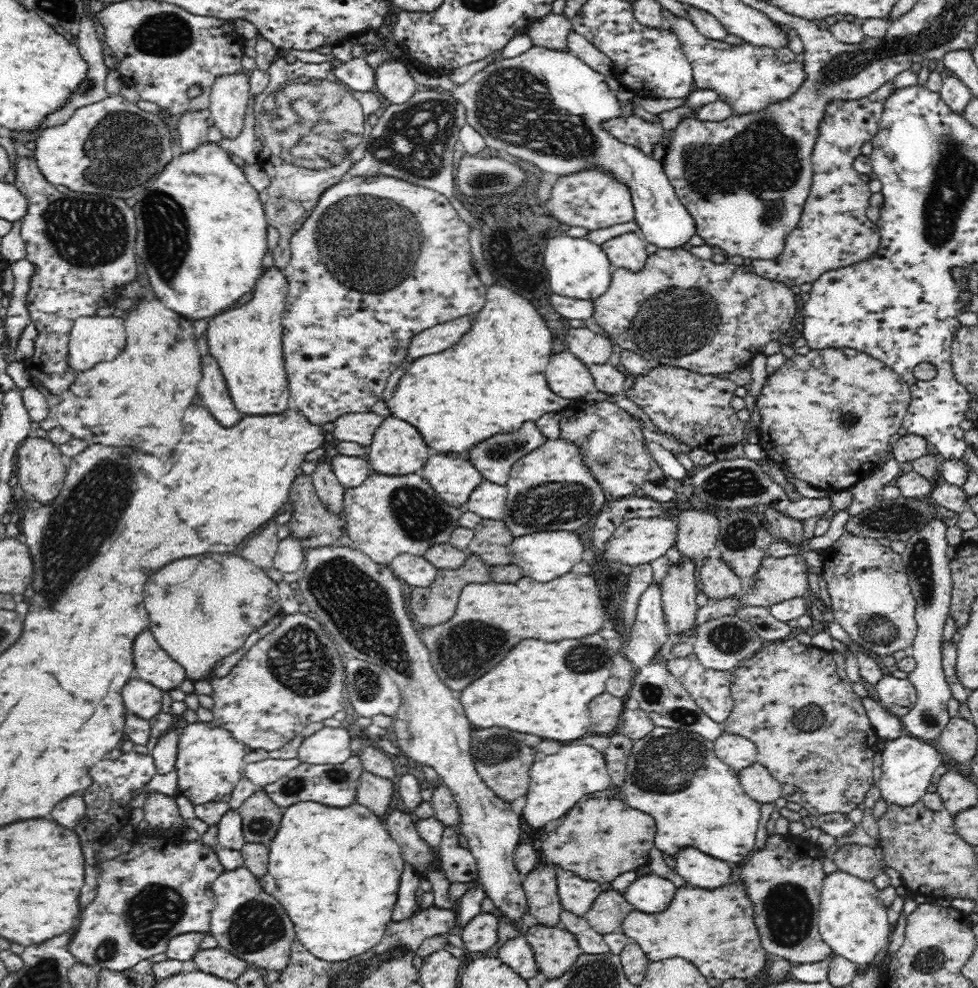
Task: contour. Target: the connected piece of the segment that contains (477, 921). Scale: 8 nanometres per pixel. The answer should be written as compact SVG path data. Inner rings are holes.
M480 913L459 935L470 952L484 952L498 942L498 918L493 913Z

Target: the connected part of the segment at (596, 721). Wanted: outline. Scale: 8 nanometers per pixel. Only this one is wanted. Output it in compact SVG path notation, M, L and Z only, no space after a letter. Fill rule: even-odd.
M604 692L590 701L591 734L606 735L618 726L625 698Z

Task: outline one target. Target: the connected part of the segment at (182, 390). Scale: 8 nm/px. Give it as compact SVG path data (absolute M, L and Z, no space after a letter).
M160 300L140 302L126 318L126 348L113 360L104 361L80 372L74 382L61 394L55 416L70 438L84 440L88 445L130 446L160 458L168 458L182 438L182 418L196 396L202 374L201 358L192 333L192 321L166 308Z

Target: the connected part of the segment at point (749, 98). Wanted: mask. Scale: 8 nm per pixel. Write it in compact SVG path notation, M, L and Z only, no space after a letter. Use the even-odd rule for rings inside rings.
M663 10L663 14L670 21L670 31L676 34L690 61L694 84L700 90L718 93L718 100L730 105L732 115L757 113L785 101L804 86L808 78L804 62L782 62L772 47L756 46L745 41L739 46L732 46L724 41L711 40L699 34L690 20L677 18L668 10Z

